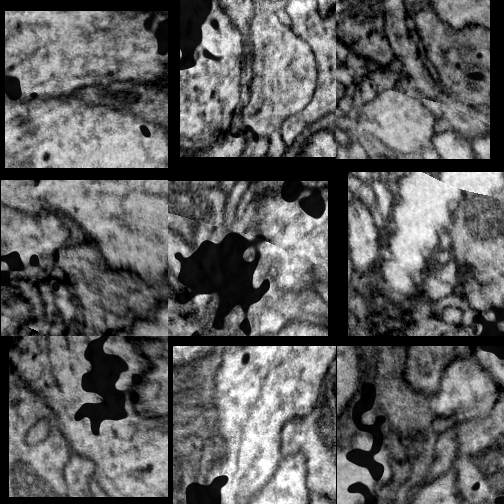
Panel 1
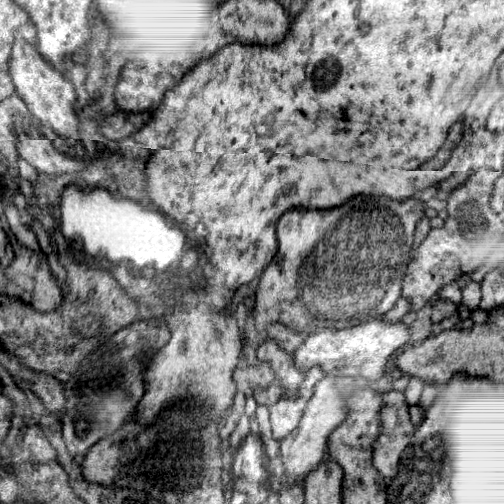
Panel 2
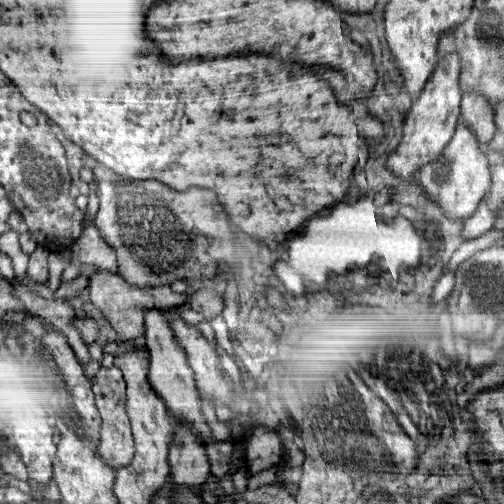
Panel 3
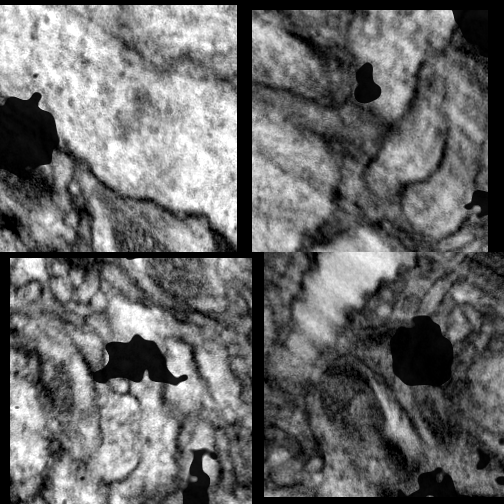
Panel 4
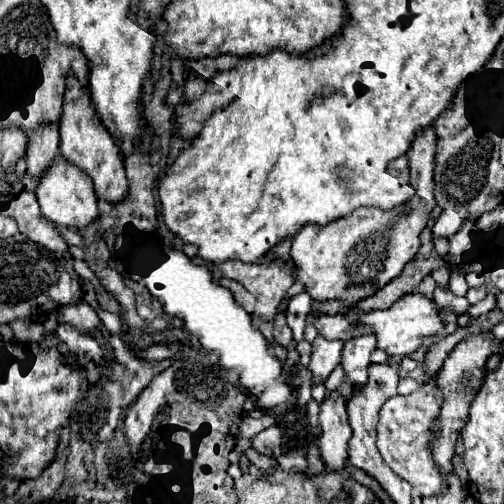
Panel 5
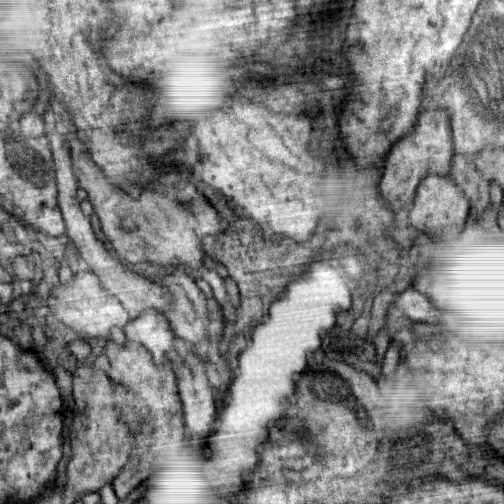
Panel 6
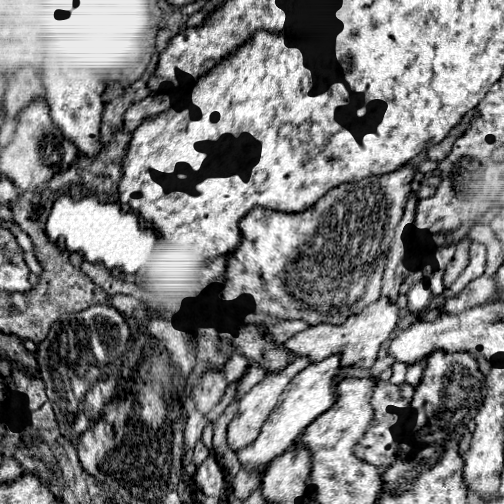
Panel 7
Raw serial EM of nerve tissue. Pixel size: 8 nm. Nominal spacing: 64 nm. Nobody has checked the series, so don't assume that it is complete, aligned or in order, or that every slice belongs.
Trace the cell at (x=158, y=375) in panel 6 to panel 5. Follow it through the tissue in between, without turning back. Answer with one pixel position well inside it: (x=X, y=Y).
(x=383, y=378)

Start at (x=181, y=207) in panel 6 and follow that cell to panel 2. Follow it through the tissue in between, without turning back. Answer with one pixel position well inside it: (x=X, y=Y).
(x=351, y=268)

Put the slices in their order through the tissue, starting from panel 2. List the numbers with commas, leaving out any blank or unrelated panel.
2, 7, 3, 4, 5, 1, 6

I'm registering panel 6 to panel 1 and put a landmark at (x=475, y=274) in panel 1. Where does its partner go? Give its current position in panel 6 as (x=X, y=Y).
(x=311, y=437)

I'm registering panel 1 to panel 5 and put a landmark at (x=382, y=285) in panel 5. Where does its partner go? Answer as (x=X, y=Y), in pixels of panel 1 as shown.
(x=459, y=97)

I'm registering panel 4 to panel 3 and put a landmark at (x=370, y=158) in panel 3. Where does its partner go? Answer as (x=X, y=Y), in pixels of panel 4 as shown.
(x=347, y=161)

